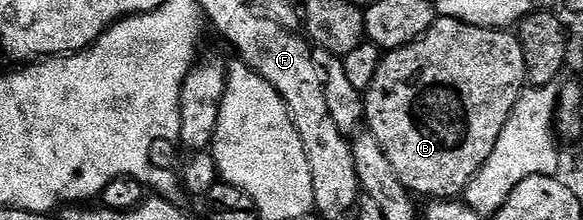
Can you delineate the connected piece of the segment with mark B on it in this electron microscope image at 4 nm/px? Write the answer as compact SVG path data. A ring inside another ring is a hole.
M438 17L431 27L413 43L390 50L382 58L379 69L375 73L375 81L371 81L369 90L363 95L365 101L364 122L367 124L368 131L375 137L375 141L379 141L387 161L391 161L391 169L395 169L399 181L409 192L417 197L430 195L428 198L433 201L453 201L464 196L468 183L479 173L484 162L487 161L487 157L491 156L491 151L495 148L495 143L499 140L499 135L502 133L504 125L507 124L507 119L511 116L516 101L519 100L521 92L526 87L524 49L521 48L521 41L512 30L476 27L475 25L467 25L463 21Z

